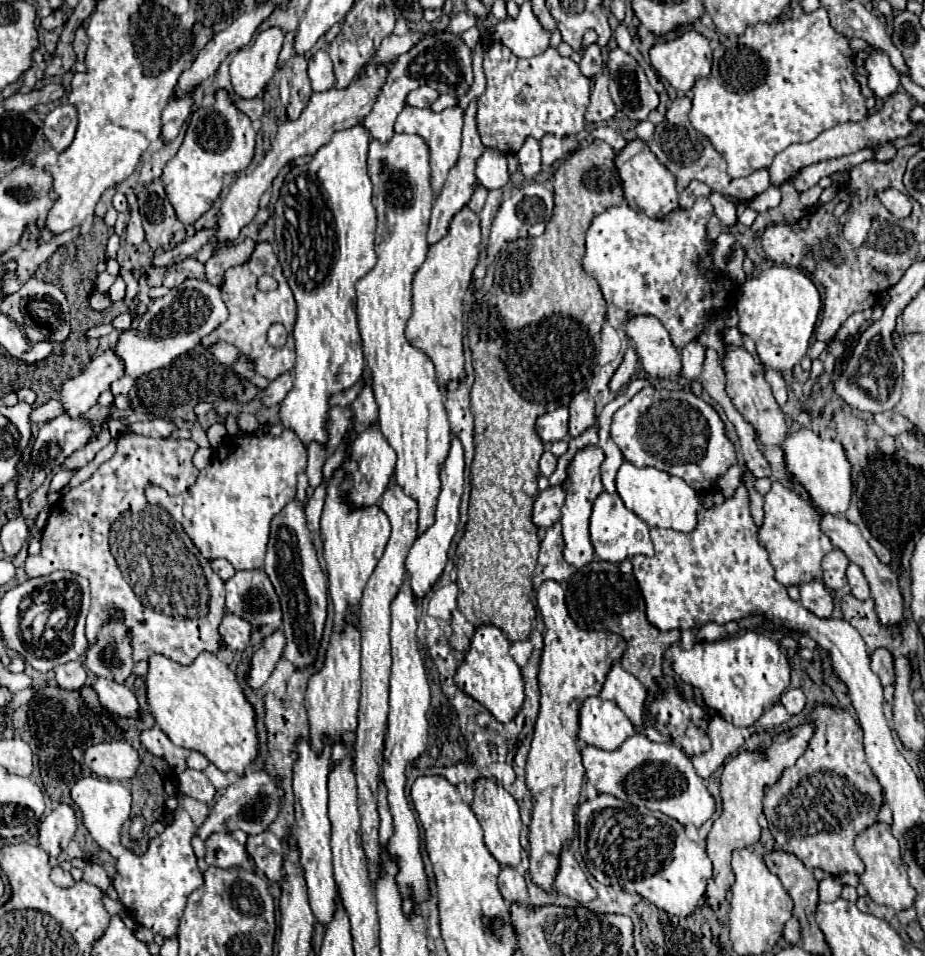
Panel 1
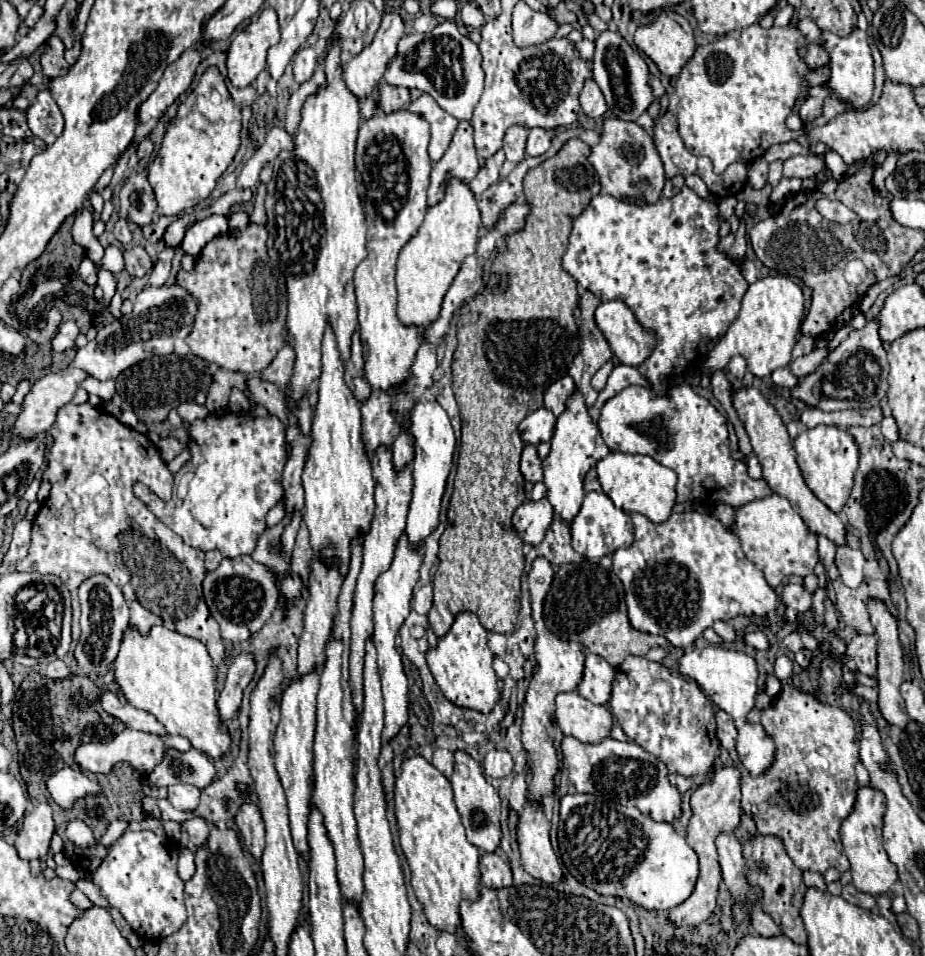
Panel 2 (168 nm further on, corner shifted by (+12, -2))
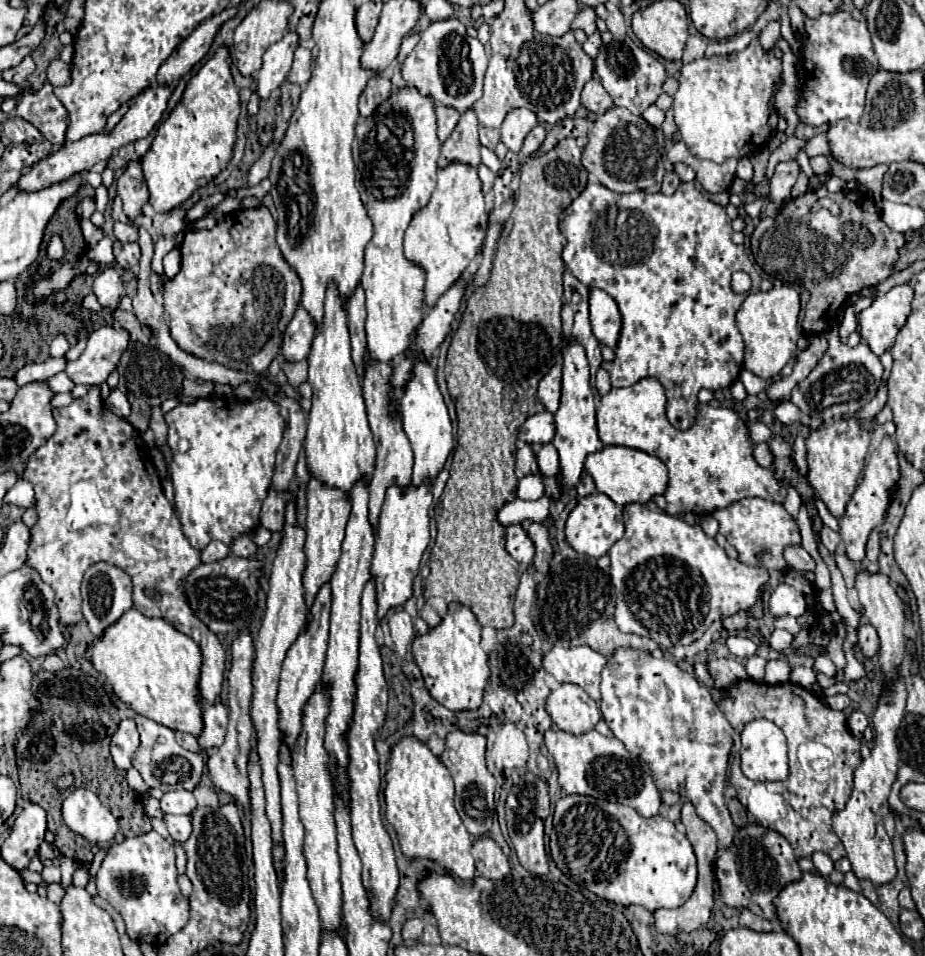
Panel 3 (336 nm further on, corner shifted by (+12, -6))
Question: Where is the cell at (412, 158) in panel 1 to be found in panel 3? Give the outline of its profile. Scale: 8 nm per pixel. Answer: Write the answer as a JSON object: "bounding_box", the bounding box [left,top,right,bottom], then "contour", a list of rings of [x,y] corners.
{"bounding_box":[353,87,441,361],"contour":[[[415,87],[393,89],[393,93],[355,127],[353,141],[353,161],[357,167],[357,189],[367,213],[373,221],[375,235],[365,247],[365,271],[361,285],[367,295],[367,349],[377,357],[377,361],[391,361],[405,353],[411,345],[411,337],[423,319],[423,285],[425,271],[421,265],[409,261],[403,253],[403,233],[417,209],[425,207],[435,183],[437,183],[437,159],[441,151],[441,141],[437,139],[437,117],[435,101],[429,95],[421,95]]]}

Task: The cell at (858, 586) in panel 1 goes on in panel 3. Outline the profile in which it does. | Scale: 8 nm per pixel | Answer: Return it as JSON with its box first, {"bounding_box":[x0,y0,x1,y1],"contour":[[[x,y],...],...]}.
{"bounding_box":[839,435,901,561],"contour":[[[885,435],[881,445],[875,451],[871,451],[871,455],[867,457],[863,477],[861,477],[851,501],[847,503],[845,515],[839,519],[839,533],[843,537],[849,559],[853,559],[853,561],[865,559],[867,537],[875,527],[879,527],[885,521],[887,509],[891,505],[891,495],[895,493],[899,477],[901,477],[901,471],[899,471],[899,461],[897,461],[897,443],[889,435]]]}

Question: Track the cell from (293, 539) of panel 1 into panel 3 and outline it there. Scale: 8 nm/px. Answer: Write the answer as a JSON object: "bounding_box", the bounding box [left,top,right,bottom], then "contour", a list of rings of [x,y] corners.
{"bounding_box":[231,535,255,557],"contour":[[[241,535],[241,537],[237,537],[235,541],[233,541],[233,545],[231,545],[231,553],[233,555],[237,555],[237,557],[249,557],[249,555],[253,555],[255,553],[255,543],[253,543],[253,539],[249,537],[249,535]]]}

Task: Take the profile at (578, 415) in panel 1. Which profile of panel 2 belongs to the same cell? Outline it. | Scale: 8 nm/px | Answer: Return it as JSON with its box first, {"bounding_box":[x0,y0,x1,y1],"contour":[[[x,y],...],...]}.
{"bounding_box":[545,375,575,417],"contour":[[[567,375],[563,377],[561,381],[555,381],[547,393],[545,393],[545,407],[553,411],[555,417],[559,417],[563,411],[565,411],[565,405],[567,405],[567,399],[575,393],[575,383],[573,379]]]}

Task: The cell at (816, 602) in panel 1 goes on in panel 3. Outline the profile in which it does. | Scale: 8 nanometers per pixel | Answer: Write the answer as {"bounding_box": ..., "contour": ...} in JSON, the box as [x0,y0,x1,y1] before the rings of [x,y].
{"bounding_box":[769,583,807,619],"contour":[[[779,583],[769,597],[769,613],[779,619],[785,615],[791,617],[801,617],[807,611],[807,603],[801,591],[797,591],[795,587],[787,585],[787,583]]]}

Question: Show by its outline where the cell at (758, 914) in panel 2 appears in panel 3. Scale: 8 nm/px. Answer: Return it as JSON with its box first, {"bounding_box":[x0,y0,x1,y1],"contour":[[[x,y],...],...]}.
{"bounding_box":[739,909,773,931],"contour":[[[741,909],[739,925],[741,925],[741,927],[749,927],[749,929],[753,929],[753,931],[773,931],[771,921],[757,917],[757,915],[751,913],[749,909]]]}

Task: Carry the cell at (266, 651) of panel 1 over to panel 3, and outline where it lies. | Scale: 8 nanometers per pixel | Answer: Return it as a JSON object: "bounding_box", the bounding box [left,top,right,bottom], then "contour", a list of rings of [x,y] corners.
{"bounding_box":[197,703,227,753],"contour":[[[225,703],[221,705],[211,705],[211,709],[203,709],[203,731],[197,737],[199,751],[207,753],[213,747],[219,747],[225,739],[227,731],[227,709]]]}

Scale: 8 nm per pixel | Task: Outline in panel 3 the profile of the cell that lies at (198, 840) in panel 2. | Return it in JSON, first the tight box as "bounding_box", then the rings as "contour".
{"bounding_box":[163,815,191,843],"contour":[[[163,815],[163,823],[175,841],[183,843],[189,839],[189,833],[191,833],[191,817],[189,815],[179,815],[179,817]]]}

